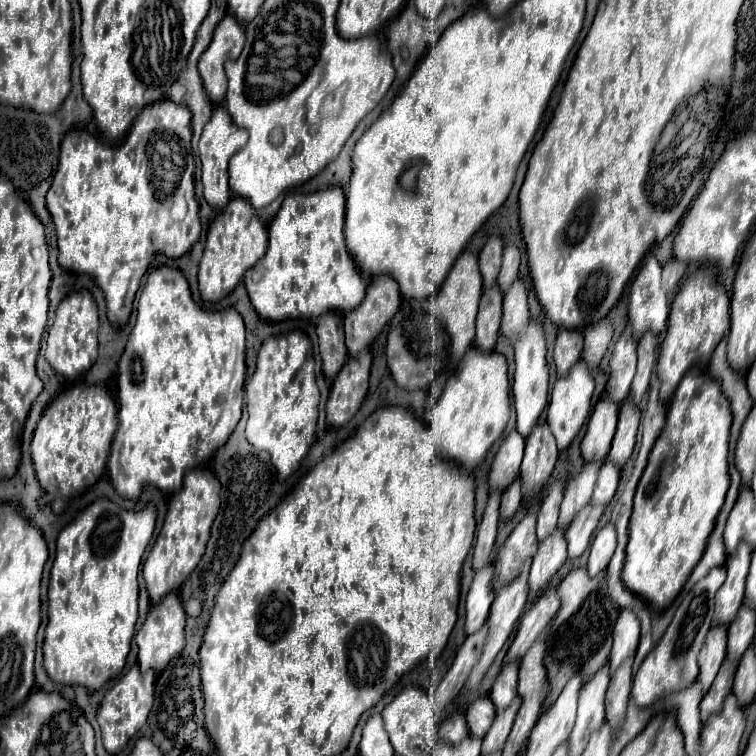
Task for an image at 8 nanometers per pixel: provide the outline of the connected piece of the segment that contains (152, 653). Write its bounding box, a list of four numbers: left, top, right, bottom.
[136,592,186,672]

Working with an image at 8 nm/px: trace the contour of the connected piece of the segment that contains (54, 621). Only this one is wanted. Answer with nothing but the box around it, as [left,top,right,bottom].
[42,498,156,690]

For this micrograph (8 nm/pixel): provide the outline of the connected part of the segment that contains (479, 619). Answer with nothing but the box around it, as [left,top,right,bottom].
[466,562,494,634]

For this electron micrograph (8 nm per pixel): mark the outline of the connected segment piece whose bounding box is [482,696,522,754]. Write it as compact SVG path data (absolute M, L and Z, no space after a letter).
M516 696L514 698L514 704L510 708L506 708L506 712L498 712L490 730L486 732L484 740L482 740L482 754L490 754L490 752L496 752L504 746L510 730L512 730L512 722L520 710L520 704L522 704L522 696Z

